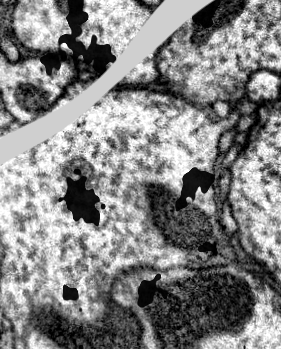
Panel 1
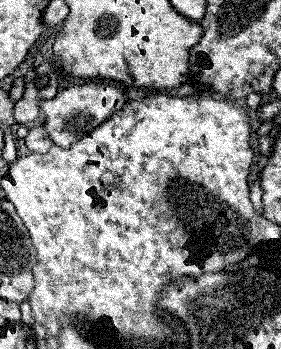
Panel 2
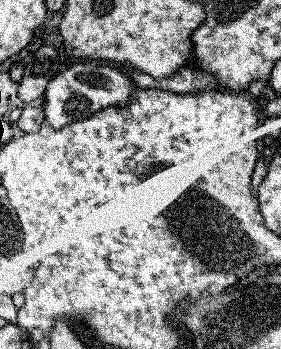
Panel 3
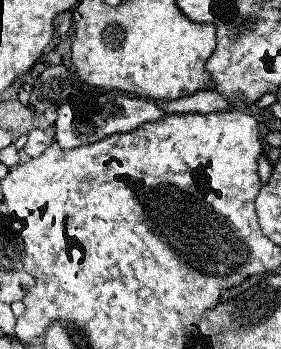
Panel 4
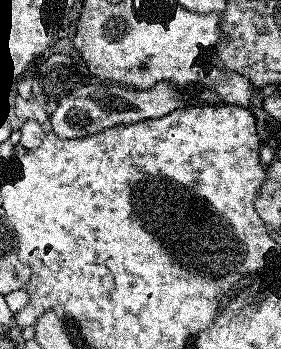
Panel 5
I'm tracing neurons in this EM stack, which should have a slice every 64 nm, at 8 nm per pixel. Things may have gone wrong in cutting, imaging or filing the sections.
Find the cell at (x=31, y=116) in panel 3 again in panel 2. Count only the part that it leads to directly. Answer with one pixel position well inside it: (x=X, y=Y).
(x=38, y=142)

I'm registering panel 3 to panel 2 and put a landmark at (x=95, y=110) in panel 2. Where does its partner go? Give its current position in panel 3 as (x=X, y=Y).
(x=89, y=93)

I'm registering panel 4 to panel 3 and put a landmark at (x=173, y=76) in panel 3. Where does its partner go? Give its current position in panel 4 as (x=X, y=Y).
(x=179, y=99)

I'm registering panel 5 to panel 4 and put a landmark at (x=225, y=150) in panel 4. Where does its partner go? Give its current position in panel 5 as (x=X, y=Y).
(x=222, y=144)

